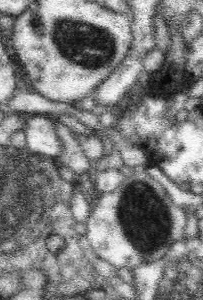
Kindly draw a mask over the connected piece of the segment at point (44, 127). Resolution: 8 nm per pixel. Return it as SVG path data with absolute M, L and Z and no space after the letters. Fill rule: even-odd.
M35 114L25 121L23 127L27 148L39 157L57 161L61 154L61 141L56 133L53 117Z

